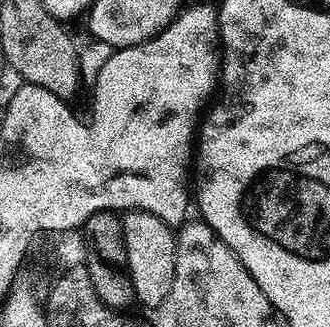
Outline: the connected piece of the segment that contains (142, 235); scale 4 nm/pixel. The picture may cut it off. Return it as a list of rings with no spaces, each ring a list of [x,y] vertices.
[[[127,211],[120,216],[123,245],[125,246],[125,267],[129,280],[137,294],[136,302],[149,309],[156,309],[171,293],[175,281],[175,257],[177,236],[159,217],[146,211]]]

